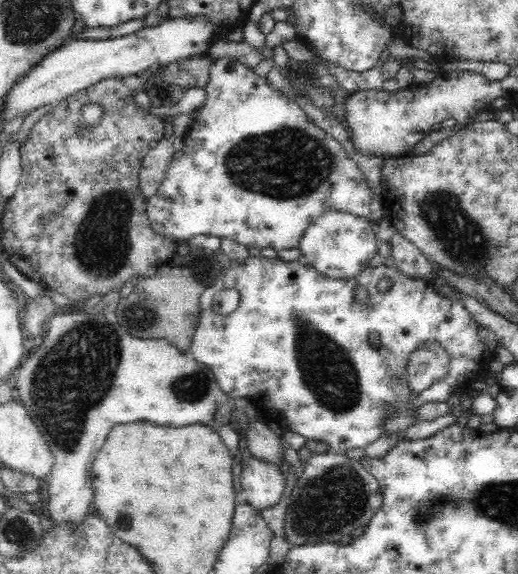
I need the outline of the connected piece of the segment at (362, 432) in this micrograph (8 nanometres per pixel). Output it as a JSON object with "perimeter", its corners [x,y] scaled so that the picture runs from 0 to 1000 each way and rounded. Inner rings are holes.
{"perimeter":[[[508,446],[479,448],[471,453],[469,460],[452,458],[442,467],[431,467],[423,484],[390,509],[382,526],[386,549],[363,615],[378,632],[409,646],[421,676],[442,693],[477,692],[485,695],[498,713],[510,714],[510,720],[514,720],[521,732],[542,733],[558,751],[568,751],[568,754],[591,761],[593,767],[622,768],[622,772],[633,775],[633,787],[653,791],[666,791],[676,782],[703,782],[714,772],[722,772],[741,751],[743,730],[751,728],[757,721],[764,721],[768,714],[807,713],[819,702],[830,702],[830,699],[857,702],[857,699],[865,699],[865,692],[873,686],[896,686],[907,679],[909,674],[905,669],[909,664],[925,657],[932,650],[932,641],[954,624],[954,615],[919,584],[919,573],[923,573],[925,566],[919,566],[907,556],[907,544],[900,538],[892,524],[873,524],[873,519],[853,517],[853,514],[846,514],[838,507],[834,497],[826,497],[826,490],[799,490],[799,484],[788,486],[772,472],[753,469],[753,465],[745,465],[741,460],[728,465],[710,463],[691,483],[683,483],[683,486],[637,486],[602,463],[587,463],[577,453],[546,455],[537,448],[531,451],[515,451]],[[737,484],[749,484],[759,491],[757,500],[741,509],[732,505],[730,490]],[[687,498],[703,498],[710,505],[710,521],[703,528],[695,528],[681,519],[681,503]],[[444,502],[456,502],[463,509],[463,528],[456,542],[444,544],[444,549],[425,551],[419,544],[409,542],[411,517],[427,507]],[[718,578],[726,578],[732,584],[736,599],[730,606],[720,606],[710,598],[708,584]],[[822,594],[842,594],[842,598],[849,598],[857,611],[863,611],[869,622],[867,643],[861,653],[853,660],[847,660],[849,664],[842,664],[838,671],[830,671],[830,676],[822,678],[815,686],[797,690],[790,678],[788,662],[784,662],[784,657],[788,657],[788,648],[782,646],[784,636],[788,636],[792,615],[803,611]]]}

